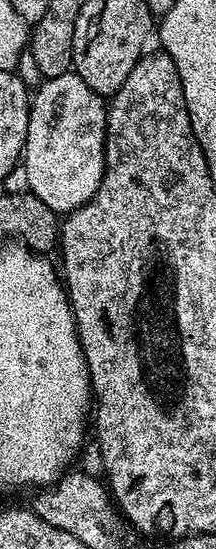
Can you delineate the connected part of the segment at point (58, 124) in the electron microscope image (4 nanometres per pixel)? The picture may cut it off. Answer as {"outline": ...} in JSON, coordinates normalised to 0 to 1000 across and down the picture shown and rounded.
{"outline":[[[338,131],[208,144],[190,153],[139,180],[130,248],[93,295],[120,301],[134,352],[204,364],[255,390],[301,393],[407,372],[463,342],[491,304],[500,186]]]}

